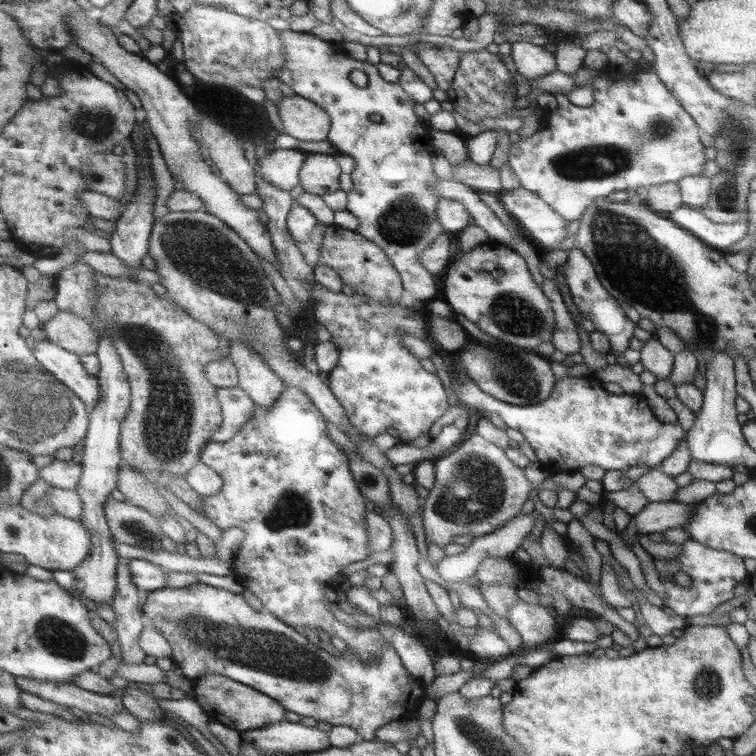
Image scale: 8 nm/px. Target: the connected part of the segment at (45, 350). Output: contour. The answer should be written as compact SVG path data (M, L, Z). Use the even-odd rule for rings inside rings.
M47 338L37 342L34 352L37 360L56 375L86 403L91 410L101 398L101 384L97 375L89 374L81 356Z

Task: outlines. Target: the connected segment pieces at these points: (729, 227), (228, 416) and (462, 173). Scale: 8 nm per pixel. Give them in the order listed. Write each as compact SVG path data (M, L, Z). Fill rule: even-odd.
M686 205L673 210L671 214L667 214L667 217L679 228L693 234L695 238L701 240L709 248L717 249L722 253L726 251L727 246L741 240L746 232L745 219L731 224L717 224L711 222L701 211L691 210Z
M239 385L219 389L217 394L223 414L223 425L212 433L211 441L228 442L253 417L257 404Z
M471 159L461 163L461 165L452 166L455 180L471 186L471 188L481 188L485 193L494 194L498 197L503 189L499 180L499 172L491 165L480 165Z

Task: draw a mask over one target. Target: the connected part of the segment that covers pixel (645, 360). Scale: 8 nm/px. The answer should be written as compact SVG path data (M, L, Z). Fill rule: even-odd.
M649 337L640 349L640 362L643 370L652 372L656 379L669 378L674 356L656 339Z

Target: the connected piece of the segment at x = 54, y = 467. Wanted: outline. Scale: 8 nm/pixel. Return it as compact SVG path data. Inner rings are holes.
M77 458L70 461L54 460L40 469L40 478L48 481L53 487L65 490L76 490L83 475L82 464Z

